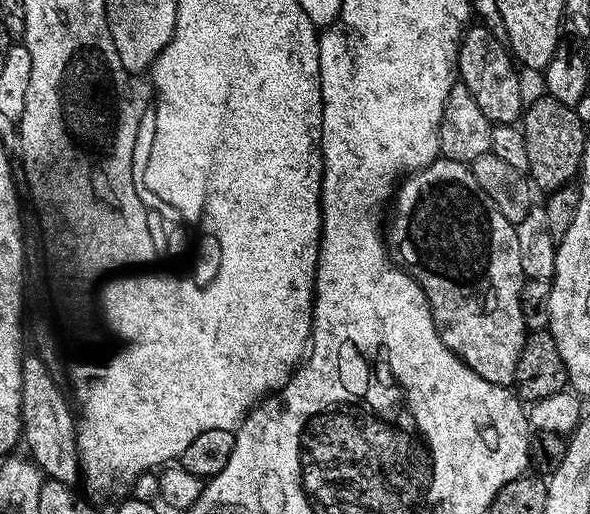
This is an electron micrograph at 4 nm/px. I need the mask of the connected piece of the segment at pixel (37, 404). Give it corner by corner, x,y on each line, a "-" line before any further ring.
26,354
22,357
22,436
24,444
30,447
29,455
33,463
49,479
58,480
61,484
77,485
80,480
80,461
78,459
78,438
76,435
76,416
70,413
71,401
61,392
60,384
53,380
41,358
35,354

